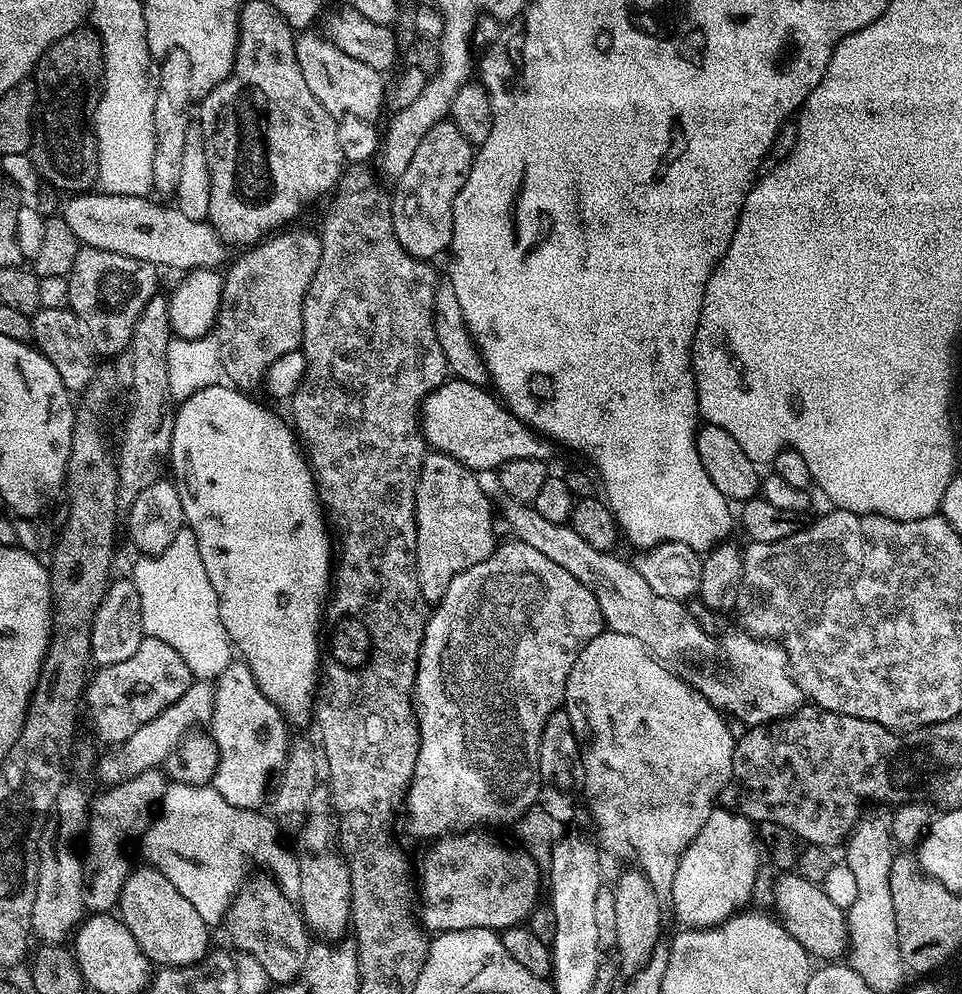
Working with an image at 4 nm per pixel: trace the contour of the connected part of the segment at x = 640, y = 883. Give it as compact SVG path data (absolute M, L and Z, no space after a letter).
M634 870L624 873L616 886L613 886L610 905L614 910L614 936L621 960L618 968L621 975L626 978L631 978L644 967L653 948L660 942L662 930L661 897L643 871Z

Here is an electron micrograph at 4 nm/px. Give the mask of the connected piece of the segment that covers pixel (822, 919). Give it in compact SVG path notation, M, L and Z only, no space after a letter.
M781 875L776 882L775 911L782 921L785 930L803 946L809 957L820 959L820 962L836 962L845 955L850 944L848 922L845 909L834 906L830 898L826 898L823 887L804 876Z

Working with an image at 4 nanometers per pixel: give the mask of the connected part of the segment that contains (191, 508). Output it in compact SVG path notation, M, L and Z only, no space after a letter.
M223 383L215 384L210 386L206 390L198 390L198 394L194 394L189 398L189 400L183 401L179 405L180 408L175 409L174 419L172 421L172 451L170 453L170 472L174 477L174 483L178 494L180 495L180 501L182 502L182 510L184 511L184 519L186 521L187 527L191 528L193 534L196 536L196 541L198 542L198 550L202 554L202 566L206 566L206 578L210 578L210 586L214 586L214 594L218 598L218 610L220 611L220 617L222 618L222 626L226 626L226 634L231 638L235 651L239 653L242 657L243 662L245 662L254 674L254 678L258 682L258 686L262 690L262 694L266 694L266 698L270 698L270 702L274 702L277 708L280 709L281 713L289 721L296 720L299 716L304 716L313 711L314 699L312 700L312 695L316 692L316 675L320 672L320 644L322 648L322 617L326 612L326 601L330 596L330 585L334 580L334 540L328 537L328 532L324 529L324 516L326 520L326 508L322 503L321 493L318 491L318 485L316 482L316 477L312 474L312 465L309 464L307 455L302 451L301 441L298 439L297 433L293 431L291 427L288 428L271 412L268 408L263 408L256 400L251 400L248 394L243 391L237 390L235 387L227 386L224 388Z

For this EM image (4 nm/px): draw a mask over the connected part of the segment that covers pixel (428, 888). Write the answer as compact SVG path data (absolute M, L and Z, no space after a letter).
M448 834L437 839L436 844L424 856L424 885L419 885L418 896L424 899L422 924L429 933L439 934L445 931L466 930L467 928L491 928L503 930L523 925L532 909L538 903L536 897L537 865L527 851L519 847L507 848L488 836L476 834Z

